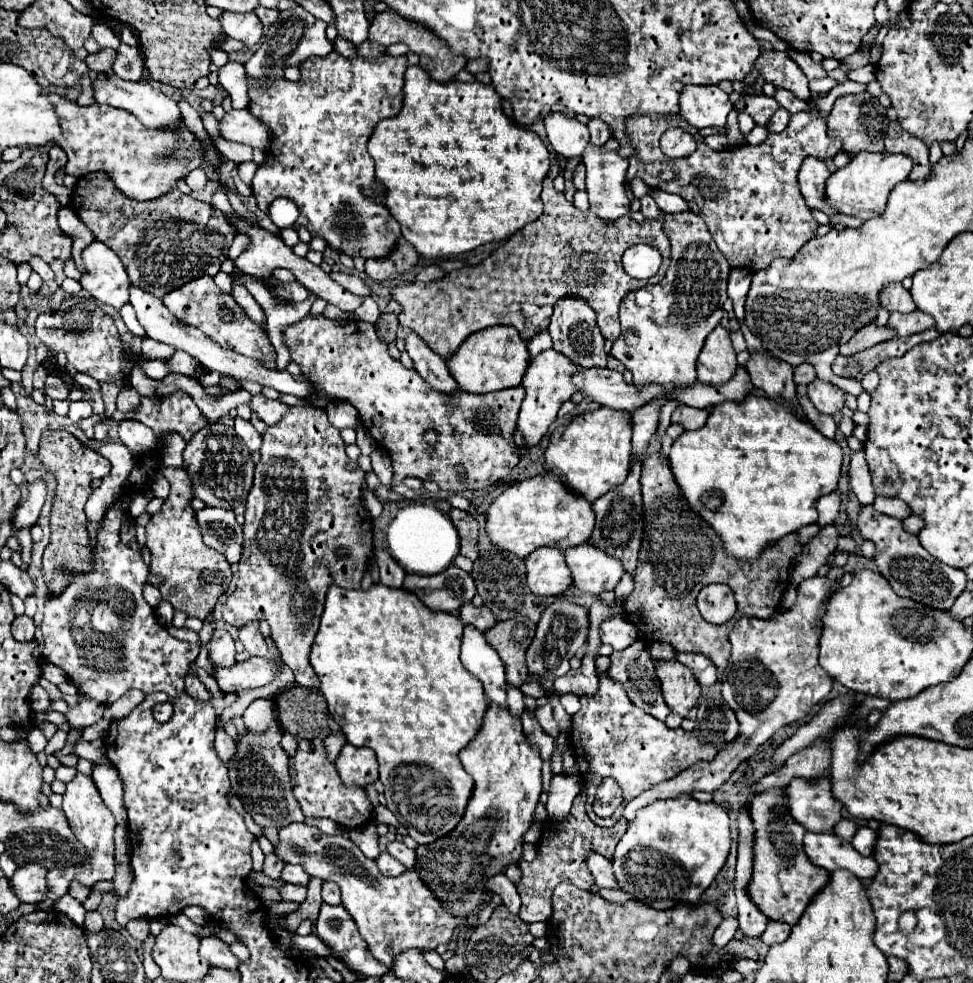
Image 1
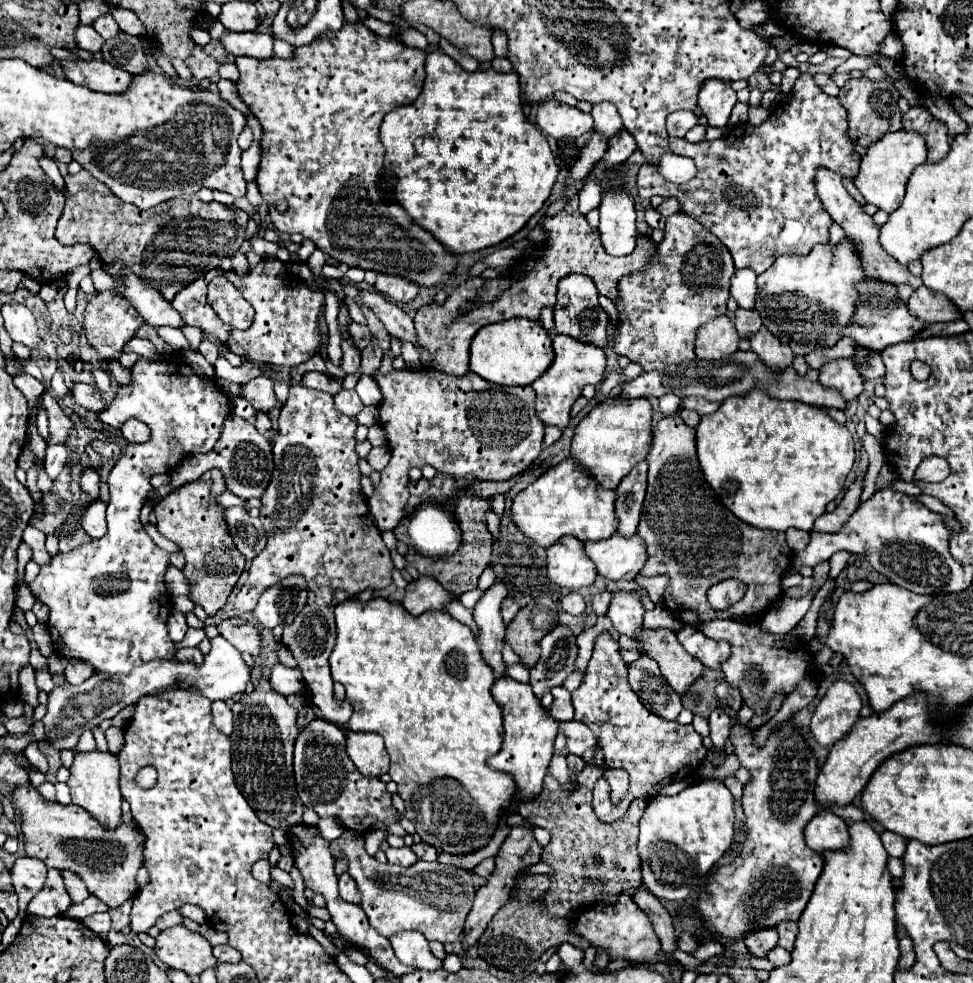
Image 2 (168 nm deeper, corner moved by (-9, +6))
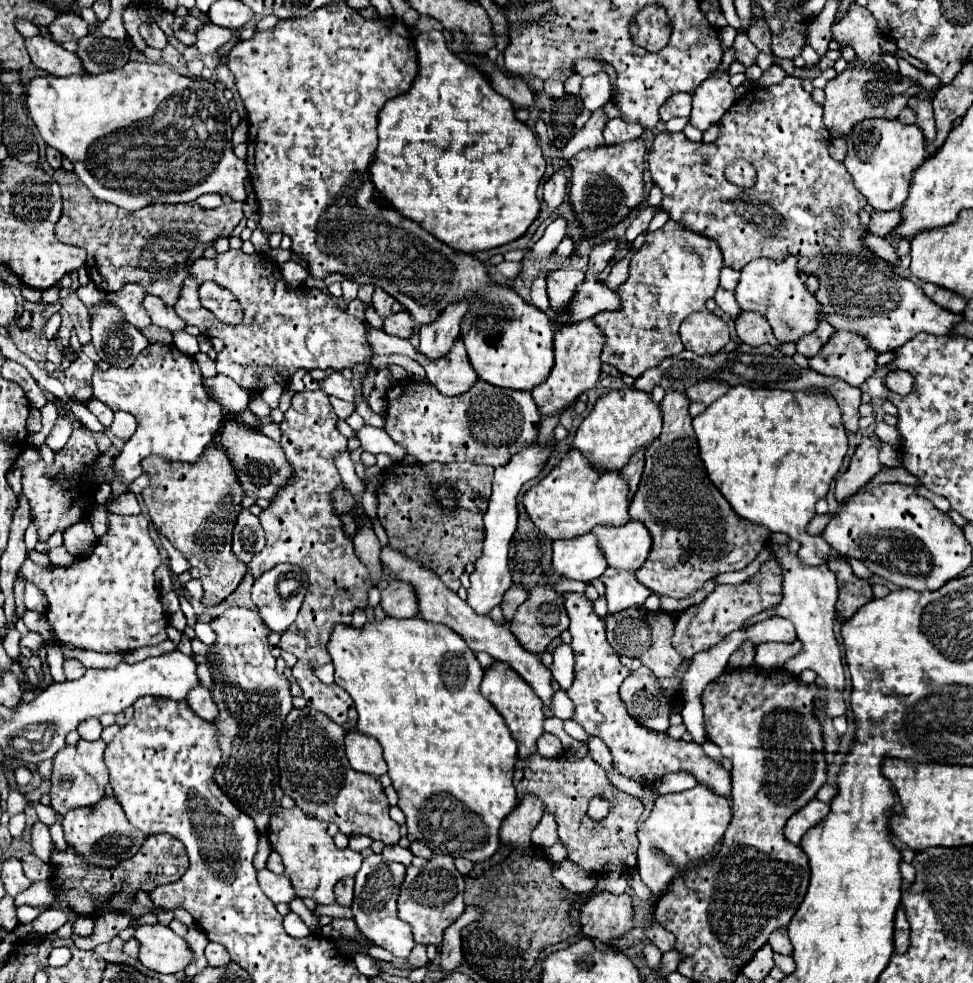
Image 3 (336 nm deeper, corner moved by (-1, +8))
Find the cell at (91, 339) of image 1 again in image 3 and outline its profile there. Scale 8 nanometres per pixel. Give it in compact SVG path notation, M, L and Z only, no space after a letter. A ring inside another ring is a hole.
M132 283L132 285L124 285L116 293L106 293L106 303L120 307L120 313L124 315L124 319L128 319L128 323L132 323L138 329L144 329L150 325L150 317L142 307L144 295L146 291L140 285Z

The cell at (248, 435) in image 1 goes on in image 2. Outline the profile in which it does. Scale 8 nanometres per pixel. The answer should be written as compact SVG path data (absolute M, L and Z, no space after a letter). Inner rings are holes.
M258 413L254 425L256 425L256 429L258 429L266 439L272 439L272 437L276 435L276 431L274 431L274 427L272 427L272 423L270 423L270 419L268 419L266 413Z

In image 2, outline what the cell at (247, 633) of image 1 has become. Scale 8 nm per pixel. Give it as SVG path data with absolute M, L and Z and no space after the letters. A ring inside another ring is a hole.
M294 573L284 577L274 587L266 589L256 609L252 611L256 621L266 627L274 629L276 625L290 625L294 621L294 613L300 613L308 597L308 583L302 575Z

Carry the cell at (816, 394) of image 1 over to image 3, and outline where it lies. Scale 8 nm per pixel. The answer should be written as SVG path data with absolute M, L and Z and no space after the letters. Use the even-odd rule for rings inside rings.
M836 331L820 353L810 359L810 369L860 387L876 369L876 355L860 335Z

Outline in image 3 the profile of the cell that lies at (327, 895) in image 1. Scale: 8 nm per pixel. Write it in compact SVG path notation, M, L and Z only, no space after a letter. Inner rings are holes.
M344 877L336 883L334 887L334 893L336 893L336 901L344 907L350 907L352 905L352 895L354 895L354 879L352 877Z

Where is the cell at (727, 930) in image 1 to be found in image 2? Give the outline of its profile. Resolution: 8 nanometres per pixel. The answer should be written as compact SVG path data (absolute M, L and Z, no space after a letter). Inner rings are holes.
M706 941L706 943L698 945L698 949L694 951L694 957L698 961L708 961L708 959L712 959L712 957L716 957L716 955L720 955L724 951L726 951L726 947L722 943L718 943L718 941Z

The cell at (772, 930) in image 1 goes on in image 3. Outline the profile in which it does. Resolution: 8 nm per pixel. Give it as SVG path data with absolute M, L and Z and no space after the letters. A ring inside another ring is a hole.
M780 927L780 929L772 931L772 935L770 935L768 943L772 945L772 949L774 949L776 953L782 953L782 955L792 955L792 943L790 943L788 933L786 933L786 929L784 929L784 927Z

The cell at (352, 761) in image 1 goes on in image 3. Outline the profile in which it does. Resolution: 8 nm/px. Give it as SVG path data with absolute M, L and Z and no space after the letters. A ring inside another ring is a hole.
M348 731L344 739L344 747L346 747L346 757L354 771L368 773L374 777L380 777L386 773L382 747L374 737L362 735L358 731Z

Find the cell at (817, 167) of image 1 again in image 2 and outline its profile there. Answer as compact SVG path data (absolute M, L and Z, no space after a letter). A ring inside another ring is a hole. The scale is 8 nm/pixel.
M818 169L818 175L816 175L816 189L818 189L818 195L826 207L826 211L830 213L830 217L844 229L844 235L854 241L856 245L856 253L860 257L860 263L862 263L862 269L866 273L866 277L872 277L872 279L880 279L880 281L888 281L888 283L894 283L894 285L900 285L900 283L910 283L914 289L918 289L922 285L922 279L920 277L914 277L906 265L898 263L892 255L888 255L880 243L878 243L878 235L880 235L880 227L874 223L874 219L870 215L866 215L862 211L862 207L850 197L850 193L846 191L846 187L842 185L842 179L840 175L832 173L830 169Z

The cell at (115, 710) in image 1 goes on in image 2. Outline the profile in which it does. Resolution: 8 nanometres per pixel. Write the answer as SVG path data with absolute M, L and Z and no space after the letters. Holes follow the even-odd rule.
M184 647L184 649L178 651L178 659L182 659L182 661L194 661L194 663L198 663L202 657L204 655L200 653L198 647Z

